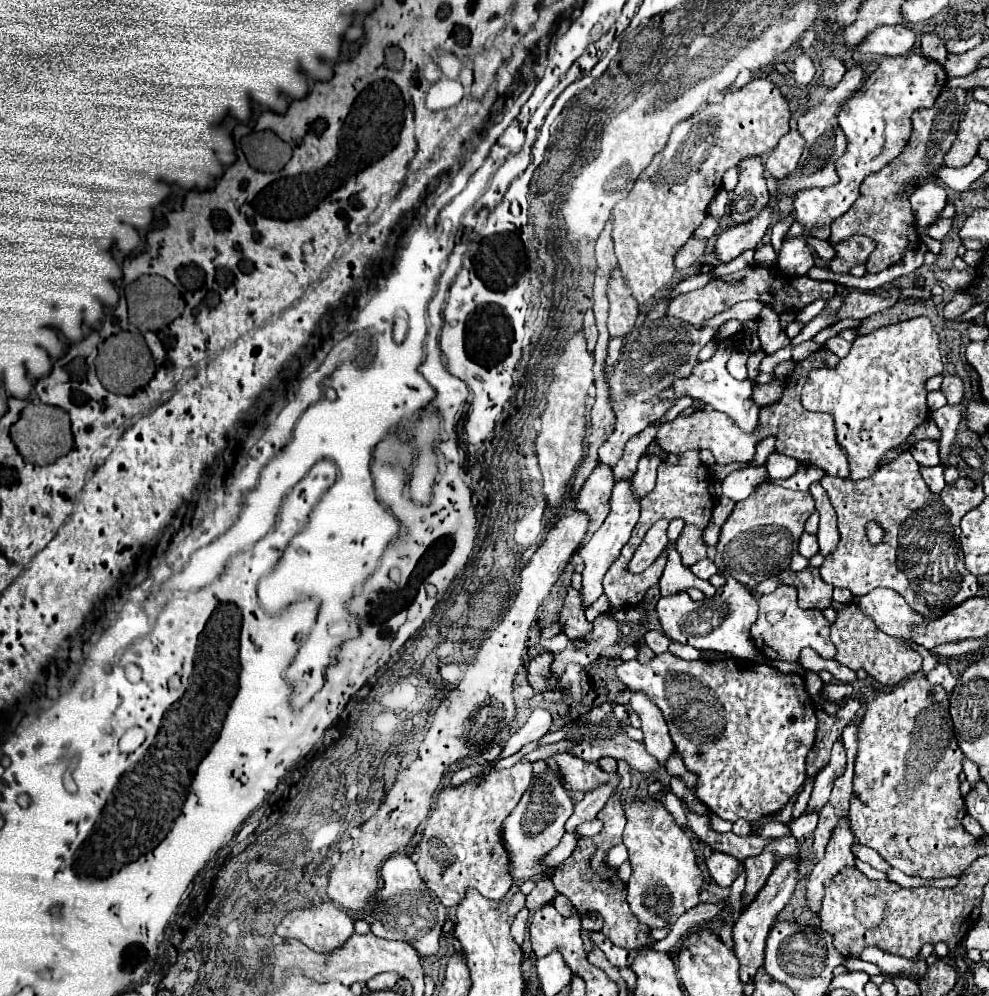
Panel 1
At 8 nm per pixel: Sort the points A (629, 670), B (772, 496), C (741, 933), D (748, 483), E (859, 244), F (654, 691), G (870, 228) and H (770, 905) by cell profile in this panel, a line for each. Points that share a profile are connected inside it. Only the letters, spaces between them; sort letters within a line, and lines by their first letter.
A F
B
C H
D
E
G

